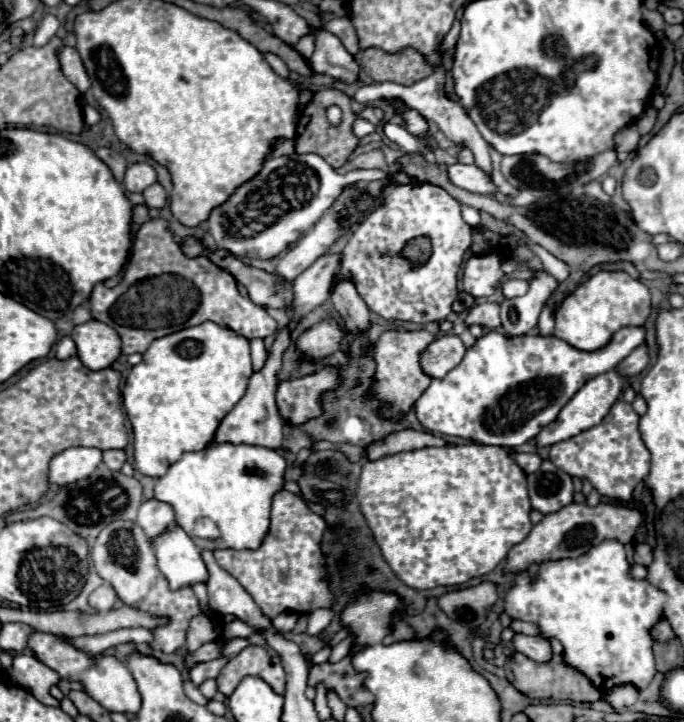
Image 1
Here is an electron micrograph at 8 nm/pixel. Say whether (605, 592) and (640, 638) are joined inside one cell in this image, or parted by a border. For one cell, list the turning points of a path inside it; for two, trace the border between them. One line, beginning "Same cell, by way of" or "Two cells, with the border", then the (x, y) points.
Same cell, by way of (627, 618)

